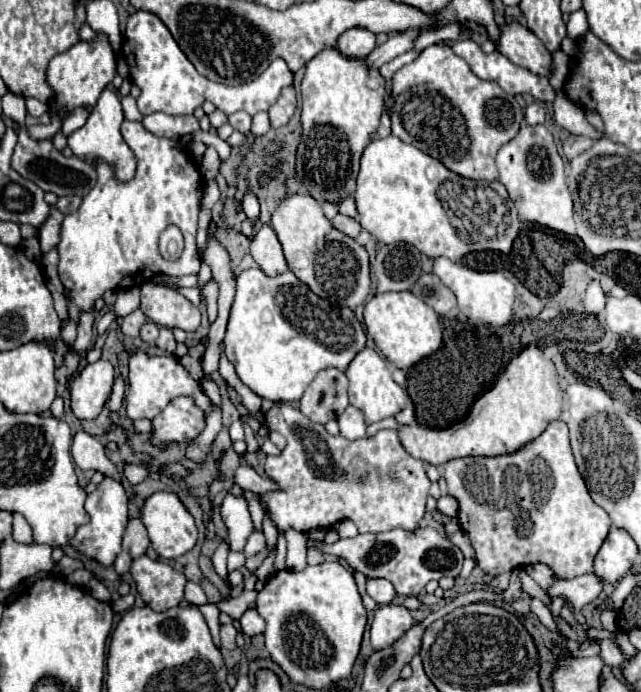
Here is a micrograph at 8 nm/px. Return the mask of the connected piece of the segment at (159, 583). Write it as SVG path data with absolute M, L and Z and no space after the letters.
M138 556L130 564L130 574L144 602L156 612L178 606L184 598L186 576L168 564L154 562L148 556Z

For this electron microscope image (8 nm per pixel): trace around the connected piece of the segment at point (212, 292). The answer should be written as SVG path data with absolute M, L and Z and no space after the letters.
M208 282L204 286L204 296L206 296L206 302L208 302L208 322L212 324L214 318L218 316L218 286L216 286L216 282Z

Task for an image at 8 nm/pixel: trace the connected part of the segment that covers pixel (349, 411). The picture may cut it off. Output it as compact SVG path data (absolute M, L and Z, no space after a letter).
M348 406L342 414L342 418L338 418L340 424L340 434L348 440L358 440L366 434L366 420L362 418L362 410L358 410L356 406Z

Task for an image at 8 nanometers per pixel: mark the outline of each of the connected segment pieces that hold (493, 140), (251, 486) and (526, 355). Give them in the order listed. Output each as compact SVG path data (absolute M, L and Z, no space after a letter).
M434 44L420 52L416 60L402 66L392 76L392 94L386 96L384 108L392 120L392 134L402 142L414 144L422 152L440 160L448 170L472 180L496 180L498 170L494 164L496 152L502 144L512 140L522 124L524 112L514 96L506 94L496 82L480 80L470 66L458 58L450 46Z
M242 464L236 470L234 482L238 482L242 490L252 490L252 492L258 492L258 494L266 494L266 492L272 492L272 490L278 490L278 486L274 486L274 482L270 482L270 478L260 476L252 466L246 466L246 464Z
M532 344L506 364L490 390L478 396L478 400L470 408L470 414L462 422L458 422L458 426L448 426L442 430L418 424L400 426L398 438L414 458L420 458L434 466L462 456L498 456L514 452L542 434L548 422L560 416L562 404L564 400L562 390L556 382L556 366L552 360L544 358L544 352L538 346Z

